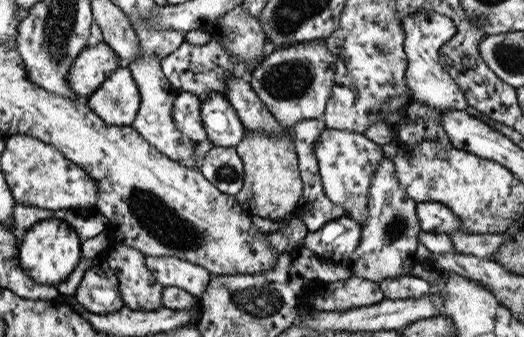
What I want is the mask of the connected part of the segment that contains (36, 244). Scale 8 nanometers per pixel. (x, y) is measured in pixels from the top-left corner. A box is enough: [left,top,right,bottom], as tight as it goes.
[17,219,82,286]

